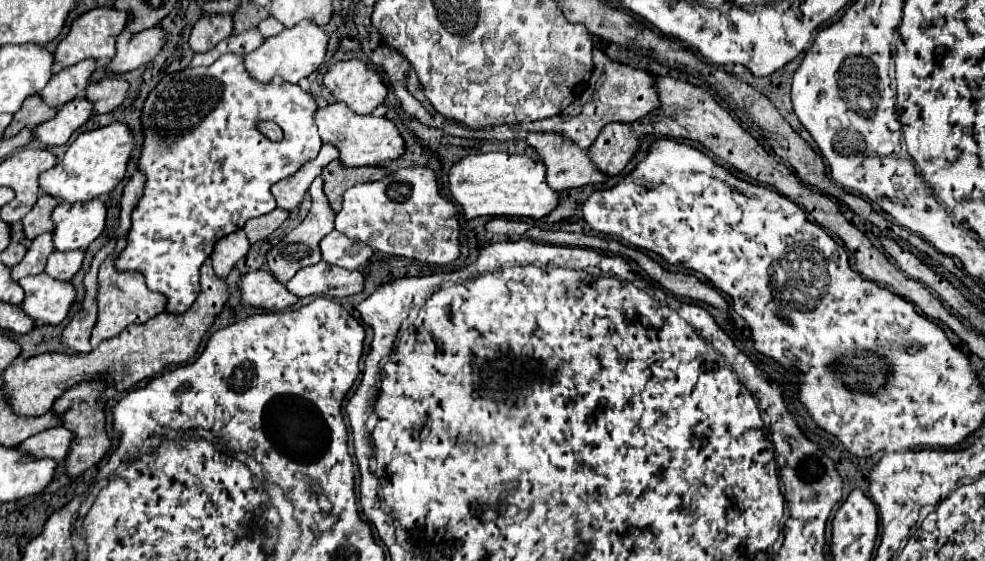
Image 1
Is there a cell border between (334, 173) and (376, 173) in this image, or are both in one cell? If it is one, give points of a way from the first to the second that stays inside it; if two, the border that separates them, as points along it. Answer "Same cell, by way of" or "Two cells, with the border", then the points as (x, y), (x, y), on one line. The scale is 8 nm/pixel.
Same cell, by way of (355, 174)

